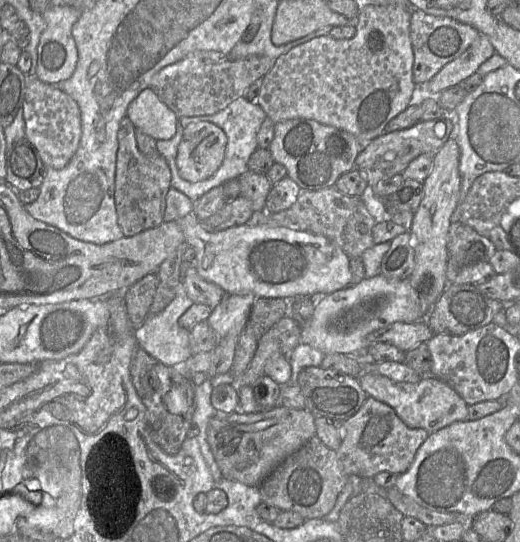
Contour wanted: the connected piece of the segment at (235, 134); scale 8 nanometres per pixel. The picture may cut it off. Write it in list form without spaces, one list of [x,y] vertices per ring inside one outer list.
[[[243,96],[234,100],[226,108],[213,115],[200,116],[200,119],[203,119],[203,121],[211,122],[224,131],[227,137],[227,145],[224,160],[218,170],[208,179],[199,182],[186,181],[179,174],[176,164],[176,157],[184,128],[182,125],[180,125],[178,120],[176,133],[171,139],[156,140],[157,150],[159,154],[167,161],[171,171],[171,187],[182,192],[190,200],[192,200],[192,202],[194,202],[211,189],[223,185],[230,180],[238,179],[240,175],[248,170],[249,158],[258,148],[257,133],[266,117],[267,115],[256,101],[249,101]]]

